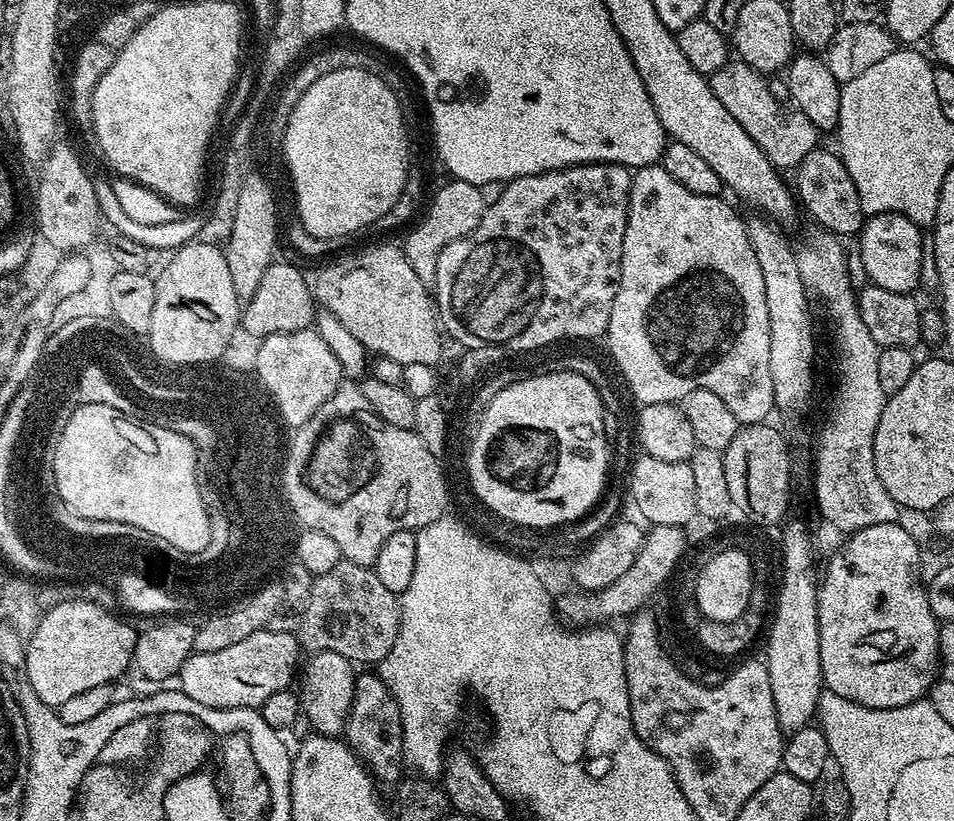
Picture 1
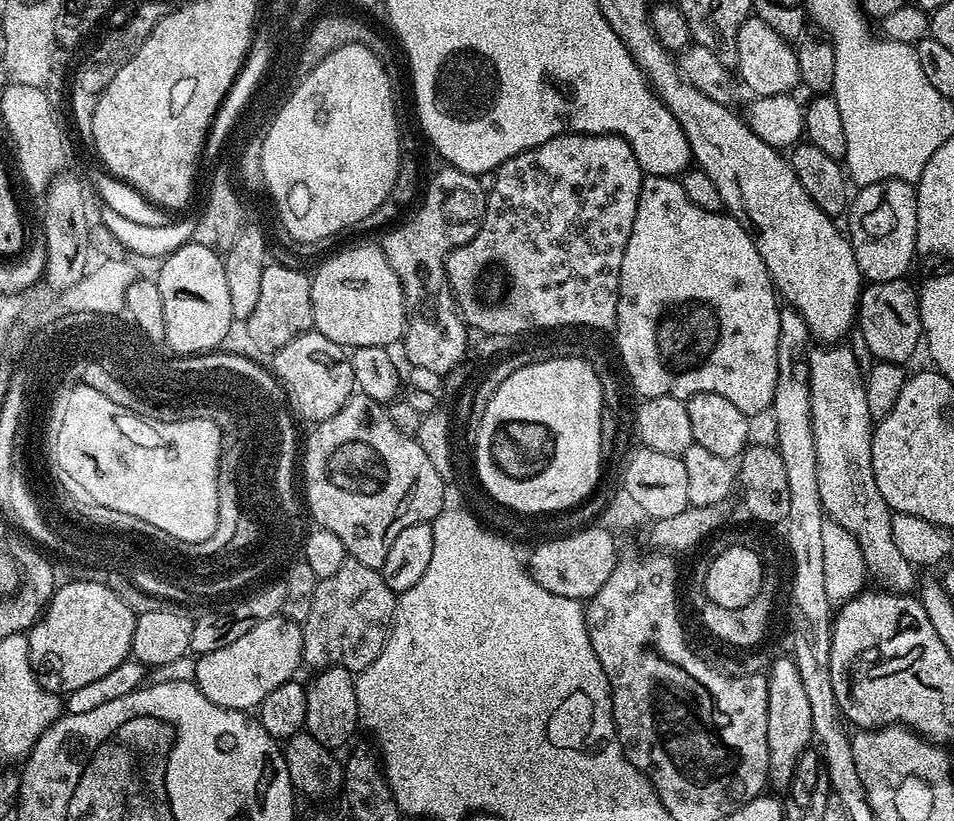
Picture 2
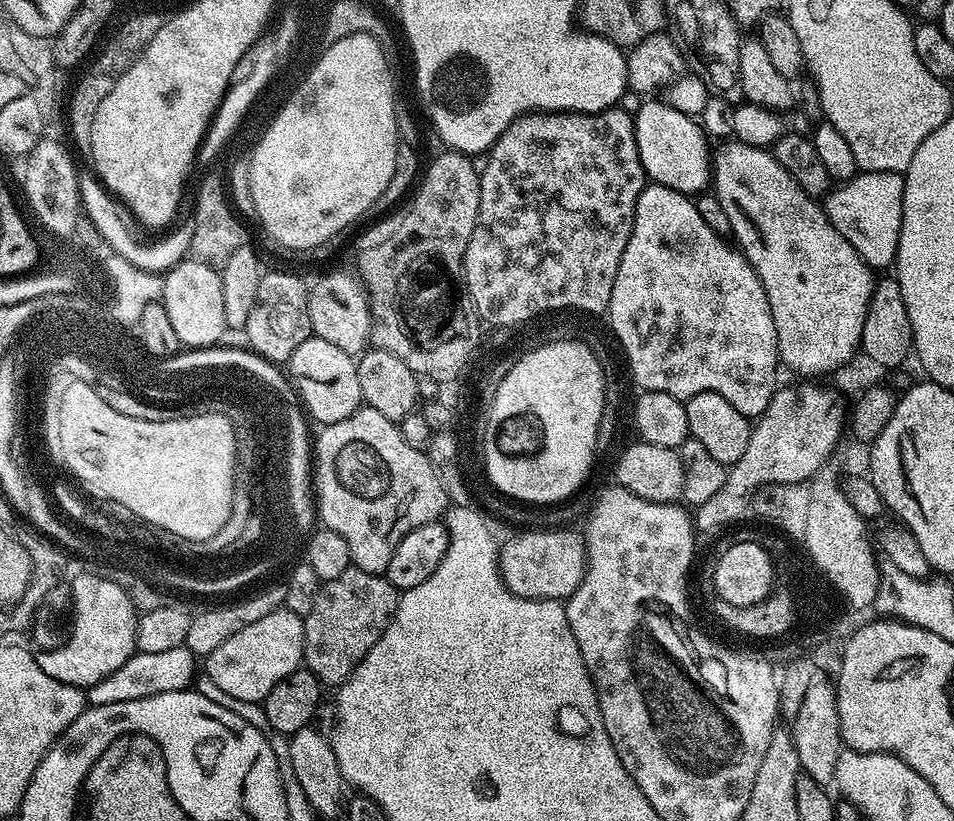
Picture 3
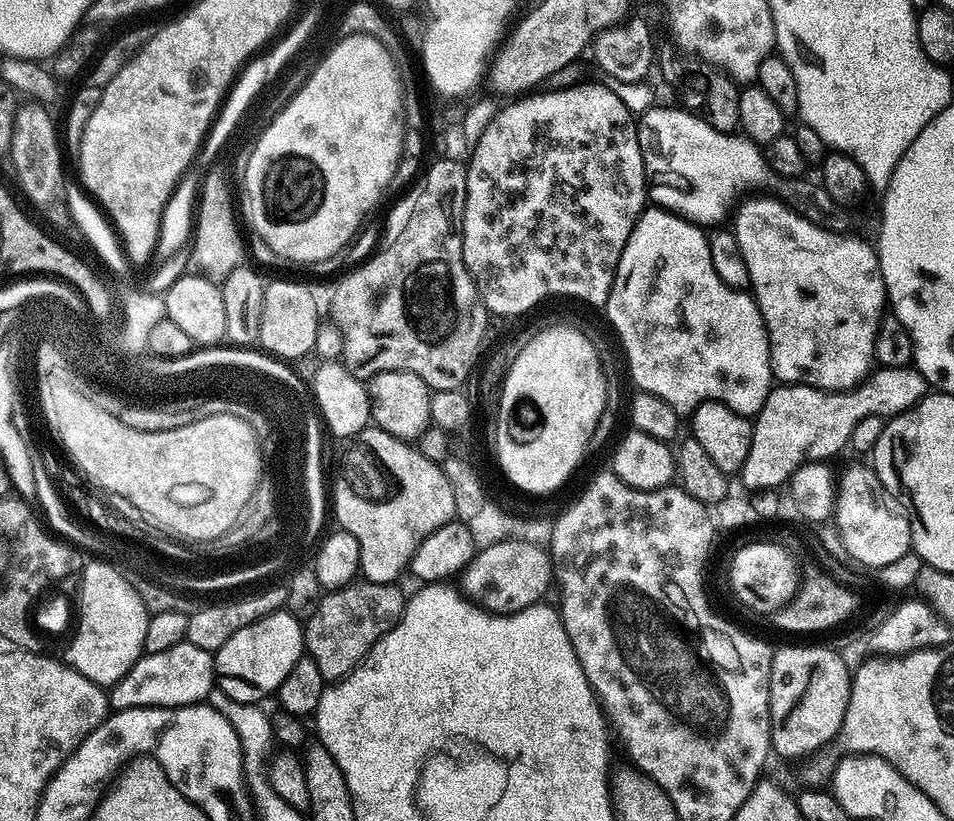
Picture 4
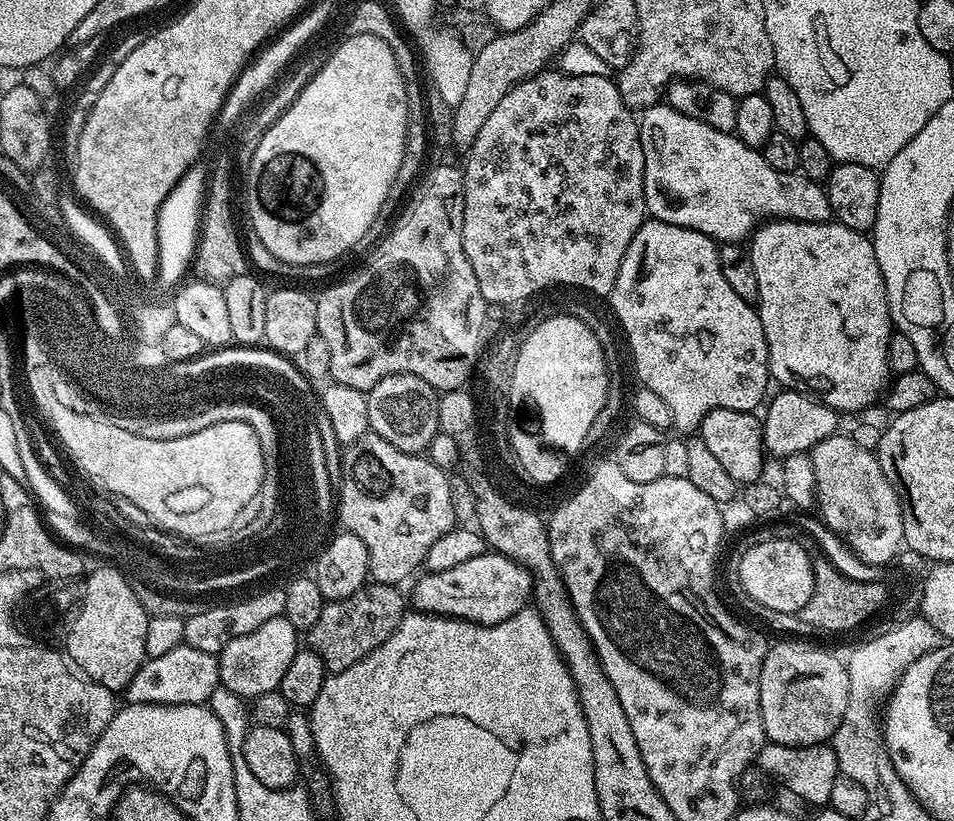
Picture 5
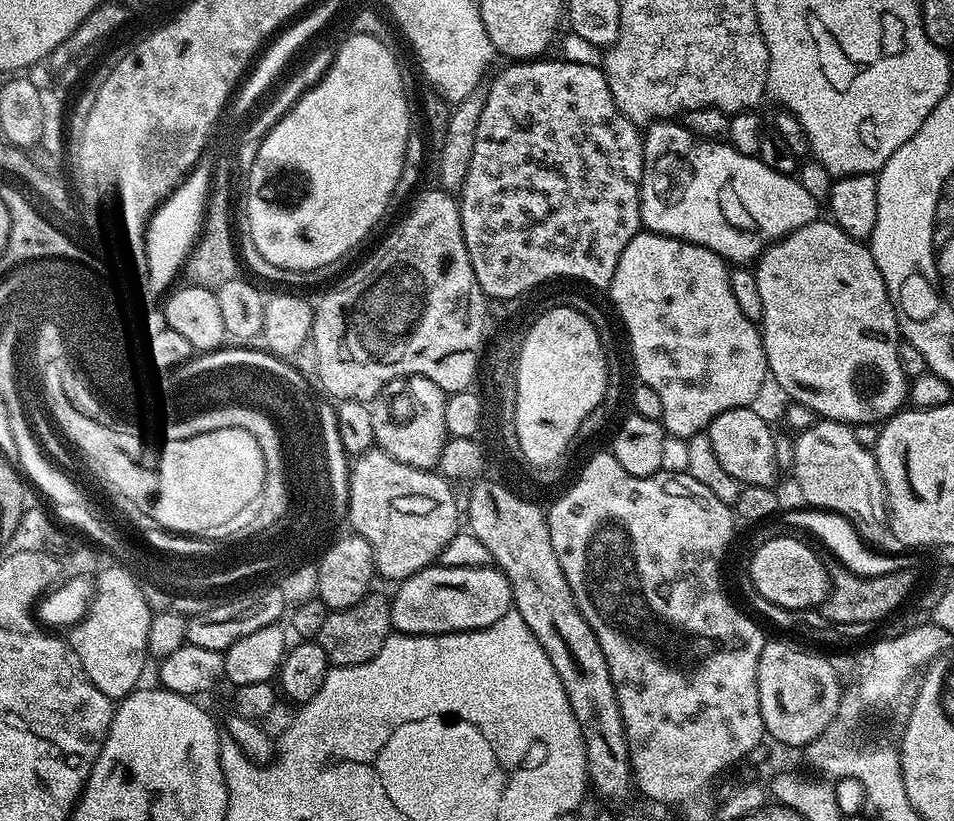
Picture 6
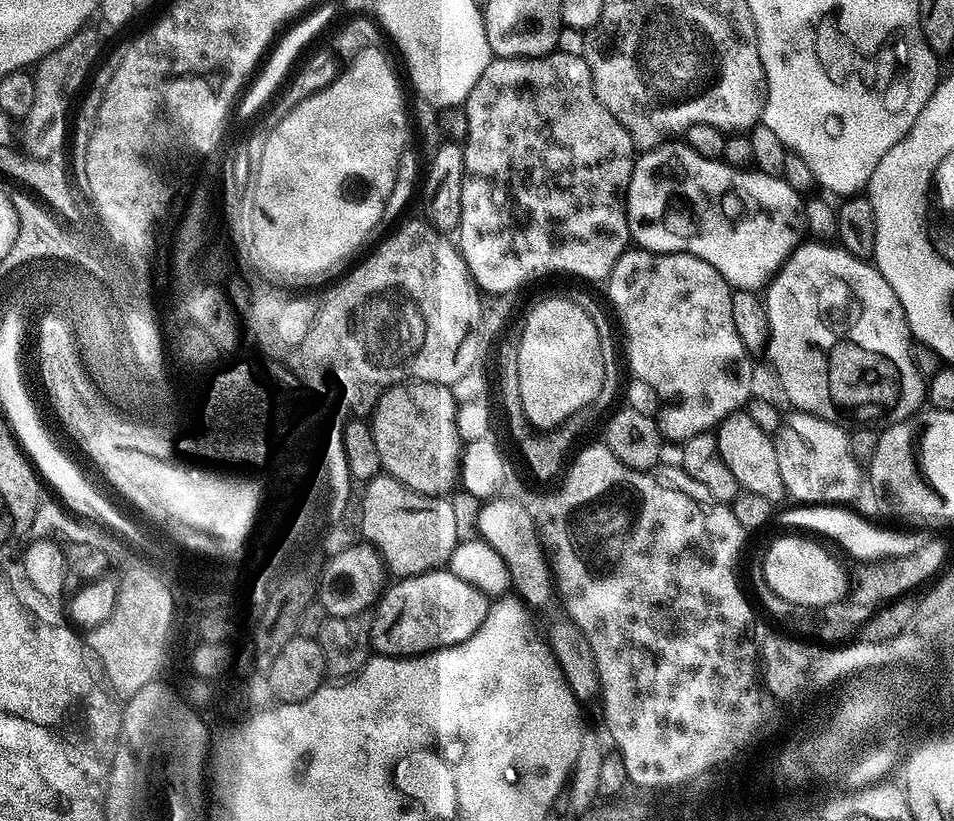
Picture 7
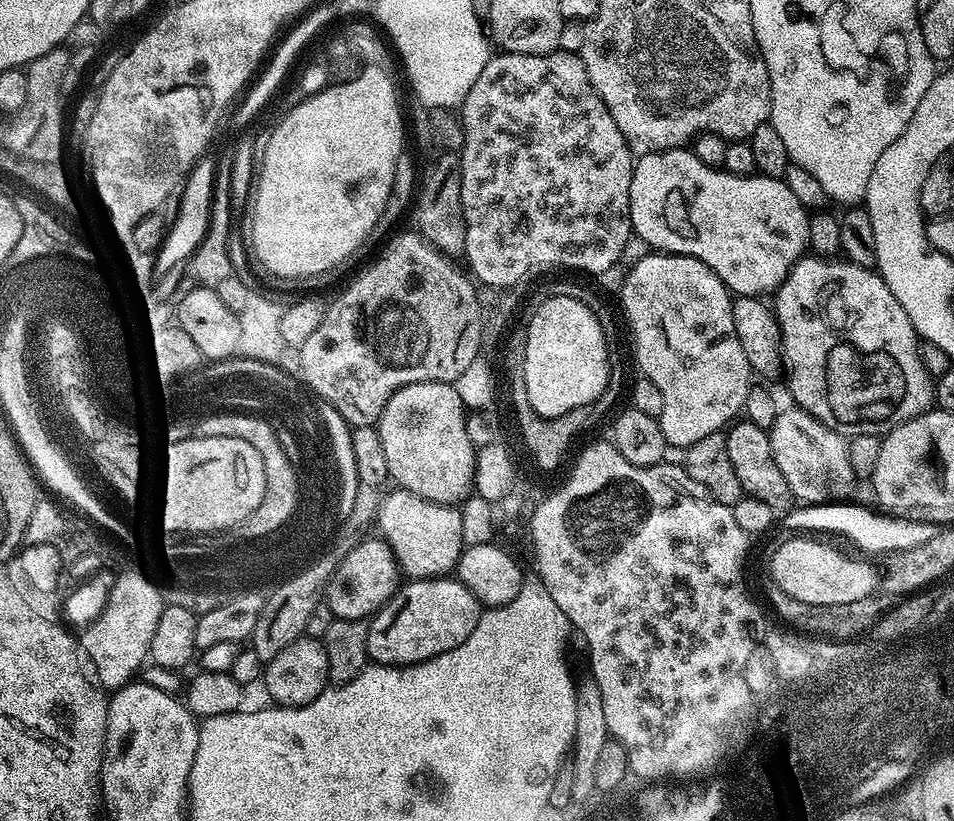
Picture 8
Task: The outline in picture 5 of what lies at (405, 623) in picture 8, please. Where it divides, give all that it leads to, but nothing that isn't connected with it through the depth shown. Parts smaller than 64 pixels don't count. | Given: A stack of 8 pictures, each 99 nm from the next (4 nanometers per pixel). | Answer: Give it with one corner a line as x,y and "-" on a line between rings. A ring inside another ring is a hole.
485,550
478,558
470,558
470,562
462,562
462,566
454,566
454,570
428,572
412,588
410,600
417,609
433,616
452,616
455,620
469,620
471,624
497,624
523,608
529,607
532,594
532,573
514,562
508,556
495,550

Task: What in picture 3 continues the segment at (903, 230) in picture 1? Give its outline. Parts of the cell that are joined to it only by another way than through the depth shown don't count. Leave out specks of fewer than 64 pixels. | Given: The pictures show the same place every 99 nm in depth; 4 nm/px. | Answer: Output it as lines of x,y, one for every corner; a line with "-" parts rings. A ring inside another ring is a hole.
861,171
835,190
829,191
823,197
822,207
830,226
834,226
834,230
838,230
838,234
842,234
842,238
846,238
846,242
858,250
869,268
891,269
896,263
898,238
902,230
903,197
904,178
901,173

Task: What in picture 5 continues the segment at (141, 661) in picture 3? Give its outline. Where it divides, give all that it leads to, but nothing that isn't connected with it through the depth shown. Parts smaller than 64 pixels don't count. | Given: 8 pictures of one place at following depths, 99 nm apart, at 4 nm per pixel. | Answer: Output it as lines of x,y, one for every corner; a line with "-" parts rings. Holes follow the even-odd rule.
183,643
159,658
145,659
127,688
123,689
122,696
125,696
128,704
207,705
211,694
220,685
219,659

